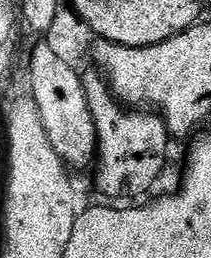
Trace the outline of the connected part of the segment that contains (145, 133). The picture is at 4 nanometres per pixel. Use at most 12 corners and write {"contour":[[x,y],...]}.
{"contour":[[96,70],[84,89],[104,196],[150,191],[168,164],[163,115],[133,110]]}

